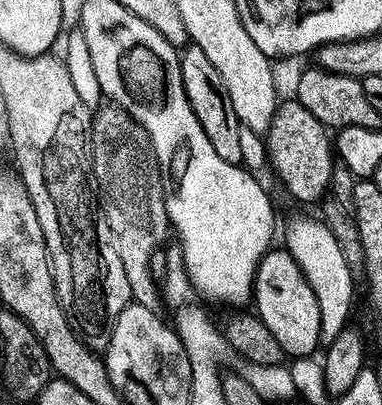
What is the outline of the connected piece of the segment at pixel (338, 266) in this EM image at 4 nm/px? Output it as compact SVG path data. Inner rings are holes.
M296 217L289 221L286 227L285 250L300 265L305 280L316 294L317 304L320 305L321 344L331 343L342 328L349 322L349 315L354 299L356 280L348 269L343 253L340 252L339 242L332 236L326 224L317 218Z

